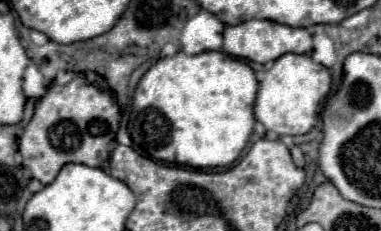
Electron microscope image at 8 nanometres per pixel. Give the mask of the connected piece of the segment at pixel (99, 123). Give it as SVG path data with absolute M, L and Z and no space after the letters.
M76 78L74 82L70 82L66 86L52 86L36 102L34 116L18 140L22 164L42 184L50 184L56 178L56 174L60 172L60 168L70 162L78 162L78 164L86 164L86 166L102 166L102 162L108 160L108 156L110 156L108 144L114 140L114 132L118 130L118 116L120 116L120 106L118 106L116 98L112 96L112 92L108 92L108 90L100 90L88 82L80 84L80 78Z

